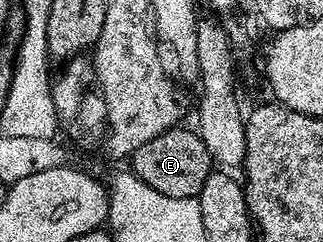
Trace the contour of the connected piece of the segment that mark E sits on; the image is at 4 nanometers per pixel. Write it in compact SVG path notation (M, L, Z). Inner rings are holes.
M176 127L151 138L130 156L133 174L165 197L178 199L196 198L215 164L201 136L192 128Z

